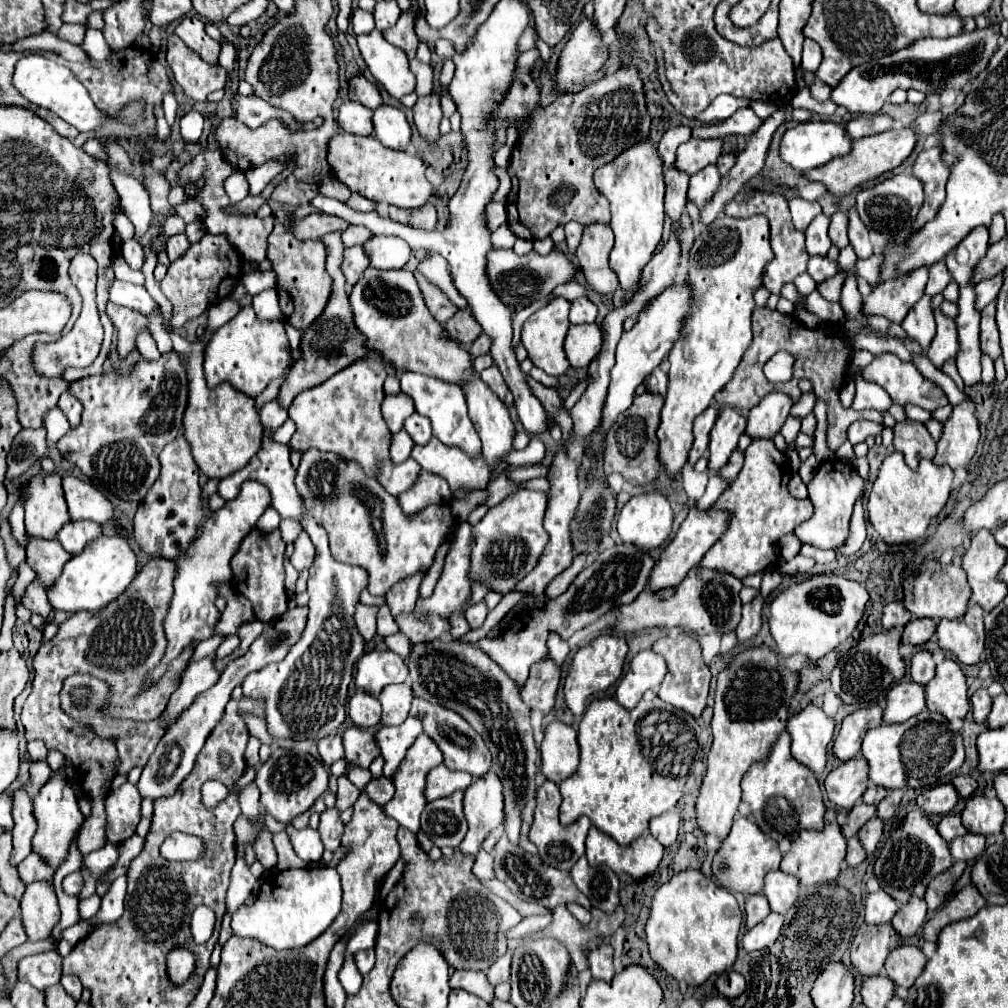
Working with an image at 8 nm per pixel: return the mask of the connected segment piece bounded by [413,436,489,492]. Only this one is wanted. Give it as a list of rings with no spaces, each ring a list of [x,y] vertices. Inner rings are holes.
[[[435,436],[425,446],[413,446],[413,460],[417,460],[423,470],[441,476],[451,492],[485,490],[489,482],[489,468],[485,468],[483,456],[473,464],[463,452],[457,452],[457,448],[445,448]]]

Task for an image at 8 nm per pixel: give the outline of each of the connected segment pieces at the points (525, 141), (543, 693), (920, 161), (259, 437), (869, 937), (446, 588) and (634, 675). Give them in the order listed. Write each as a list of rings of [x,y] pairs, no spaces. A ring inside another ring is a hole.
[[[619,68],[613,74],[605,74],[601,80],[585,86],[579,92],[567,92],[559,96],[551,106],[541,108],[537,112],[537,120],[529,126],[529,132],[523,132],[509,164],[509,176],[513,180],[513,188],[507,196],[509,208],[509,226],[515,236],[525,240],[547,238],[557,226],[565,226],[569,220],[577,220],[579,224],[589,222],[609,222],[609,202],[605,198],[595,198],[593,172],[613,160],[617,152],[629,148],[637,140],[645,140],[649,136],[649,114],[645,108],[643,82],[635,68]],[[557,142],[563,144],[563,150],[557,152]]]
[[[551,658],[541,660],[541,664],[535,664],[533,672],[529,674],[529,680],[521,688],[521,698],[527,704],[527,708],[549,714],[555,706],[559,678],[561,668]]]
[[[933,146],[919,154],[913,174],[923,182],[925,186],[925,202],[921,206],[921,212],[915,222],[915,230],[921,228],[927,220],[931,220],[937,212],[937,206],[945,200],[945,184],[951,174],[951,166],[943,160],[943,146]]]
[[[225,298],[217,304],[213,304],[209,308],[209,328],[205,332],[203,342],[193,344],[193,342],[181,338],[173,330],[169,332],[171,340],[173,340],[173,348],[177,350],[177,354],[183,356],[185,366],[189,370],[189,404],[187,404],[185,418],[183,418],[185,438],[191,444],[191,452],[193,452],[193,458],[195,458],[199,470],[207,478],[225,478],[225,476],[241,470],[243,466],[249,464],[249,460],[257,454],[257,450],[263,444],[265,428],[259,420],[255,400],[251,396],[241,396],[241,392],[237,392],[235,388],[229,388],[227,384],[221,384],[221,388],[211,390],[211,388],[207,388],[205,376],[203,376],[203,350],[205,350],[207,340],[211,338],[211,332],[215,332],[221,324],[229,322],[239,310],[241,310],[241,306],[231,298]]]
[[[861,924],[851,942],[851,962],[861,976],[883,972],[887,954],[901,944],[901,936],[891,924]]]
[[[463,522],[457,530],[457,540],[445,558],[443,574],[435,586],[431,598],[419,598],[417,610],[437,610],[439,616],[447,618],[451,612],[461,610],[471,594],[471,584],[467,578],[469,570],[469,548],[471,548],[471,524]]]
[[[653,650],[639,652],[631,660],[627,674],[621,678],[617,686],[617,694],[615,694],[617,702],[627,710],[635,708],[635,704],[641,700],[641,696],[647,690],[657,690],[661,686],[665,674],[667,674],[667,666],[661,656],[657,656]]]

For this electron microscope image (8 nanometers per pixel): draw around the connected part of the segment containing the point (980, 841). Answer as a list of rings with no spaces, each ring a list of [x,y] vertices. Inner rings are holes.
[[[965,834],[949,842],[949,850],[953,860],[975,860],[985,850],[983,834]]]

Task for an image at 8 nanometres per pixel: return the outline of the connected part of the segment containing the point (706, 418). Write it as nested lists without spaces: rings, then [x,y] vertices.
[[[709,406],[701,416],[697,416],[697,420],[693,424],[695,442],[693,442],[693,448],[689,452],[689,466],[693,466],[705,454],[707,444],[709,444],[709,432],[719,416],[719,410],[721,410],[721,406]]]

